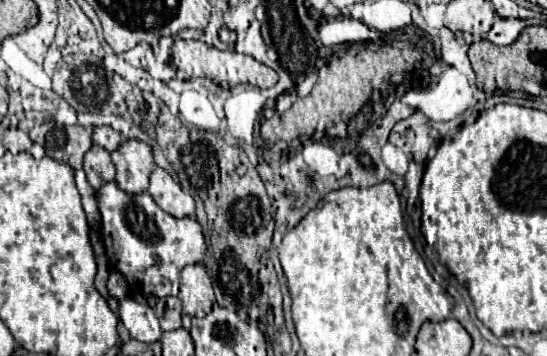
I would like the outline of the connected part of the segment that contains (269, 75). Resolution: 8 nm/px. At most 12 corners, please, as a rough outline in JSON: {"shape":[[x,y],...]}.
{"shape":[[176,39],[172,64],[225,90],[276,85],[274,69],[250,55]]}

